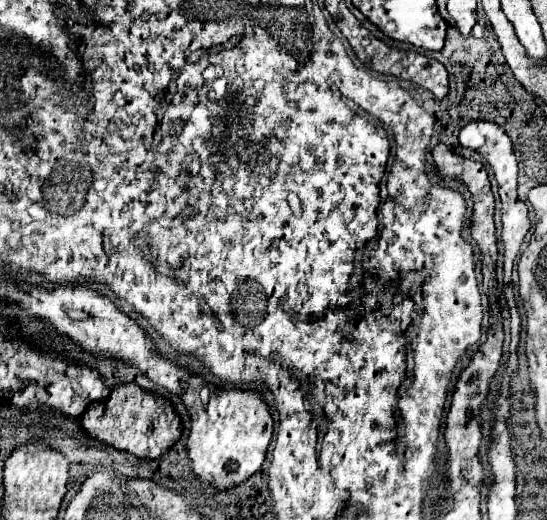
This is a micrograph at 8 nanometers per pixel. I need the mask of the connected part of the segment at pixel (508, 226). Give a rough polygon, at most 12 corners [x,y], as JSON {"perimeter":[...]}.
{"perimeter":[[517,192],[502,200],[514,200],[515,208],[503,208],[505,266],[511,270],[515,254],[529,230],[527,206]]}

